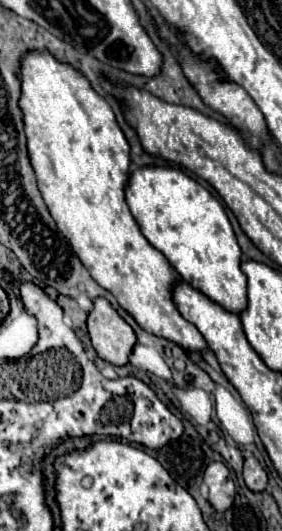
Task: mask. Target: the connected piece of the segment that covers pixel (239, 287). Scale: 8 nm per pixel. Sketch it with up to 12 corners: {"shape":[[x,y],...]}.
{"shape":[[183,170],[131,174],[143,236],[227,312],[247,308],[223,206]]}

